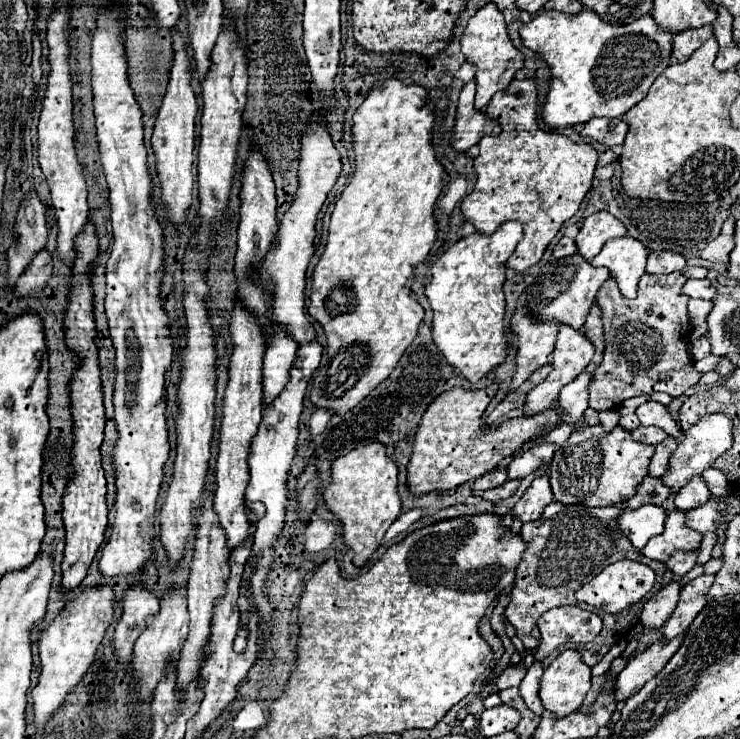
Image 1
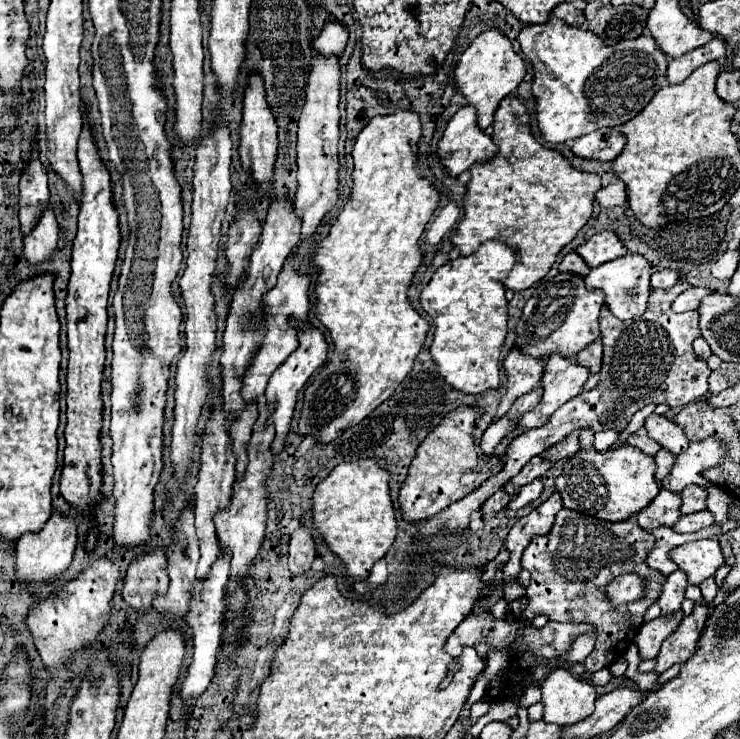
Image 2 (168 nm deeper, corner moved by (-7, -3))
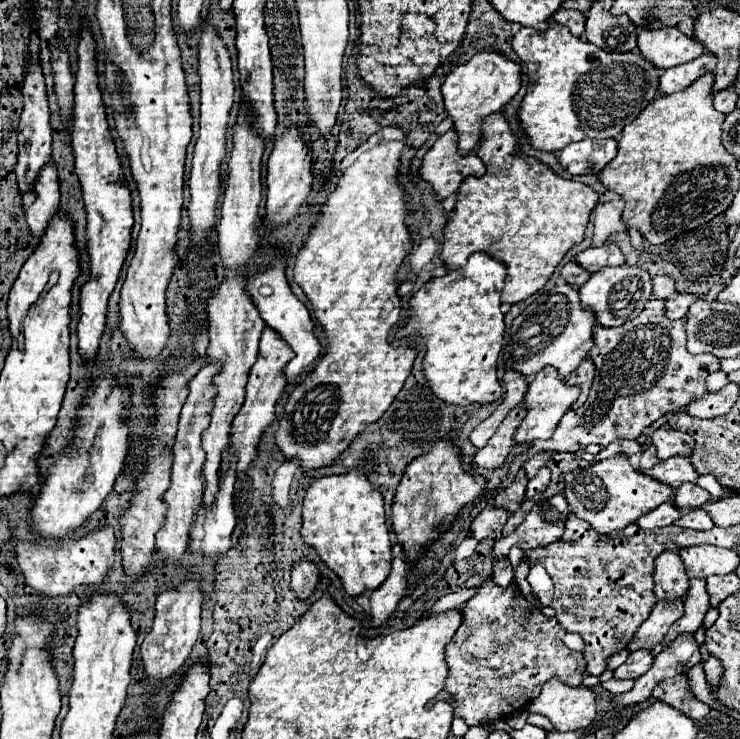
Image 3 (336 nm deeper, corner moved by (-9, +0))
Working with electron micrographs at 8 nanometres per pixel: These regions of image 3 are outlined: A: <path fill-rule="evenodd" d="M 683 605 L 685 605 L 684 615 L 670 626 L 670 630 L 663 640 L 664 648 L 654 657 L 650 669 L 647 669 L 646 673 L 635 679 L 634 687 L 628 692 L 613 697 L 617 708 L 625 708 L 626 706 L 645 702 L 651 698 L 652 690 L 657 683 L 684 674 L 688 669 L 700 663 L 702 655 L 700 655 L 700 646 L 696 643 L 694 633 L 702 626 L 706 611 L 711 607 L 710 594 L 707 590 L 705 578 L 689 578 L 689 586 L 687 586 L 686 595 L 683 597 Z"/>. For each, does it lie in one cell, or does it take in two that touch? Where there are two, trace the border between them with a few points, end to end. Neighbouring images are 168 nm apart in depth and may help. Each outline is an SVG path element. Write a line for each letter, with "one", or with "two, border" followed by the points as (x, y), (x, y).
A: two, border (693, 634), (691, 632), (678, 634), (664, 646)

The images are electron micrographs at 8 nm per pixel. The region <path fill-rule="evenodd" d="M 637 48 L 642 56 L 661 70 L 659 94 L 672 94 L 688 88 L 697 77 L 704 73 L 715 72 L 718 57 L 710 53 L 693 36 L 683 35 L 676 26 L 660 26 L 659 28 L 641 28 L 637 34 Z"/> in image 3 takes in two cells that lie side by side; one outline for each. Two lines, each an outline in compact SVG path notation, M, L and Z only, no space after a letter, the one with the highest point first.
M676 26L638 29L637 48L659 70L687 63L707 51L700 41L683 35Z
M706 51L696 59L661 70L659 94L672 94L688 88L697 77L704 73L715 72L718 57L714 53Z

